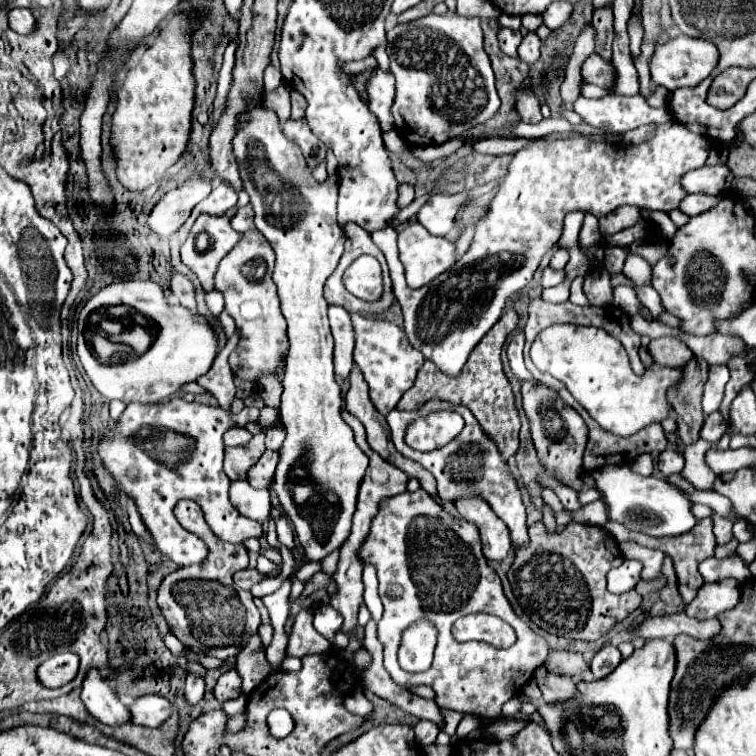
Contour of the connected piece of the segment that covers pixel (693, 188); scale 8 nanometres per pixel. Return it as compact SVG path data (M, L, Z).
M701 166L697 170L687 172L681 178L683 188L690 194L709 194L717 196L729 190L729 184L733 180L733 174L727 166Z

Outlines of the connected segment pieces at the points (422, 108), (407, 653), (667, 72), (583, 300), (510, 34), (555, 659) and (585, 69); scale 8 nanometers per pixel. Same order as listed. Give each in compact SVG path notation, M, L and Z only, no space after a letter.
M457 12L429 14L409 24L397 24L387 32L387 54L397 78L395 130L411 146L443 144L497 114L501 100L495 90L489 56L483 50L479 22L481 18L467 18Z
M429 620L415 622L403 634L399 648L399 664L407 672L425 672L431 668L433 650L437 642L437 630Z
M677 36L669 40L663 46L655 48L655 54L649 62L651 68L651 80L667 90L677 90L685 86L697 86L701 84L717 66L719 52L715 44L709 44L709 40L695 40L691 36Z
M576 277L570 287L570 298L569 300L579 306L587 306L589 302L582 290L584 283L584 277Z
M503 28L499 34L499 46L507 56L517 56L517 48L523 40L523 34L519 30L511 30L511 28Z
M553 650L549 652L545 660L545 668L551 674L559 676L571 676L583 680L583 672L589 670L589 664L583 660L579 652L565 652L565 650Z
M593 54L581 66L581 76L589 84L597 84L601 88L609 88L613 84L613 80L615 80L615 70L599 54Z

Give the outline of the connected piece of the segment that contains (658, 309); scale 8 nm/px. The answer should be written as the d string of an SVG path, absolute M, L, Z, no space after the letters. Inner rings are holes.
M639 286L635 292L637 292L637 298L641 300L641 304L651 312L653 318L659 318L665 312L659 294L651 286Z

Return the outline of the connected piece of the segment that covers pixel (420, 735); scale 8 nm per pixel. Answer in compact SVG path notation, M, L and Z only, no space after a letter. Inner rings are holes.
M419 720L419 722L413 726L413 730L415 730L415 738L417 738L417 742L419 742L421 746L433 744L435 738L437 738L437 734L439 734L437 724L425 722L425 720Z

